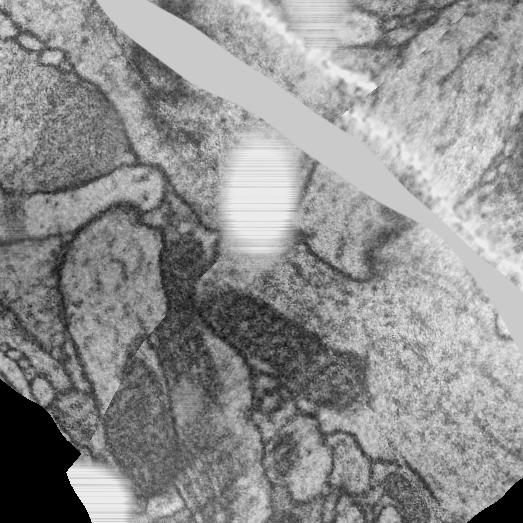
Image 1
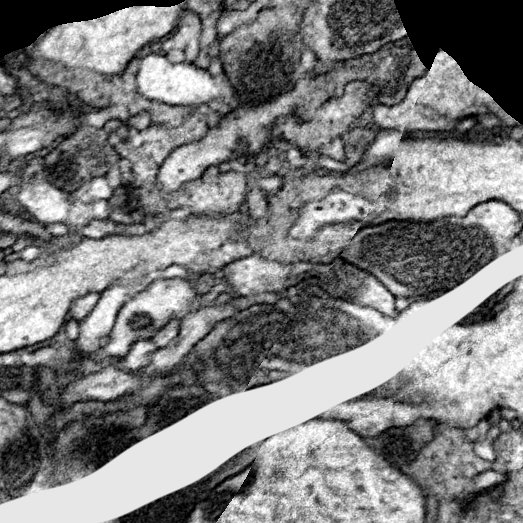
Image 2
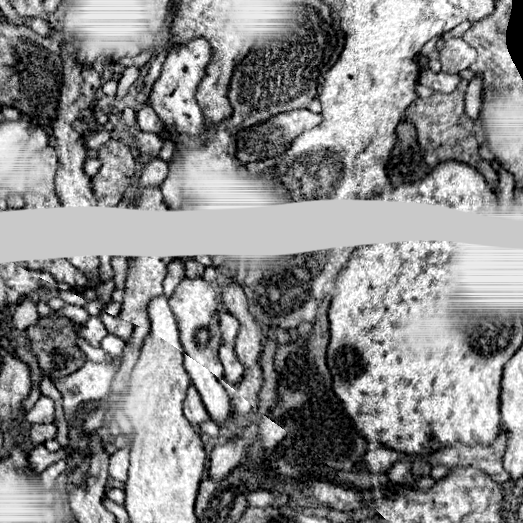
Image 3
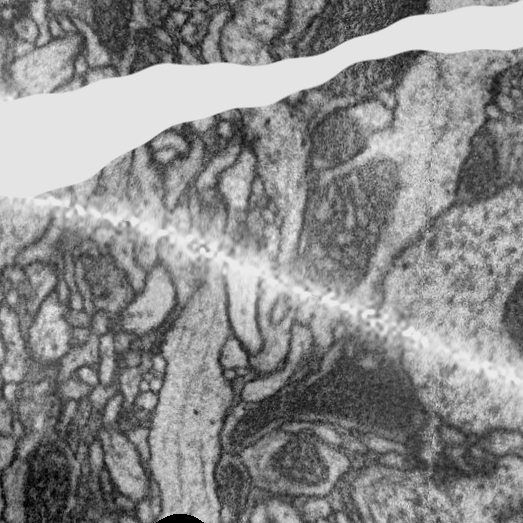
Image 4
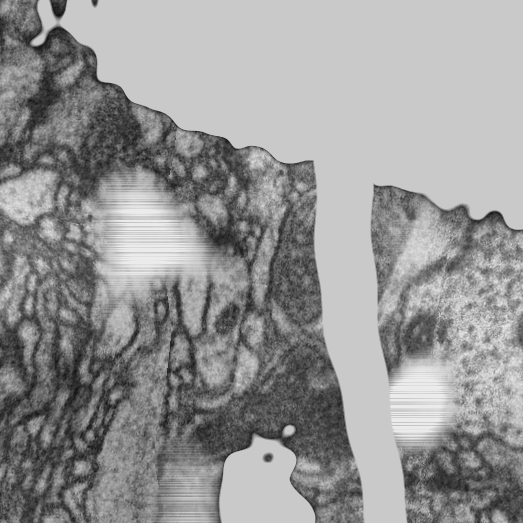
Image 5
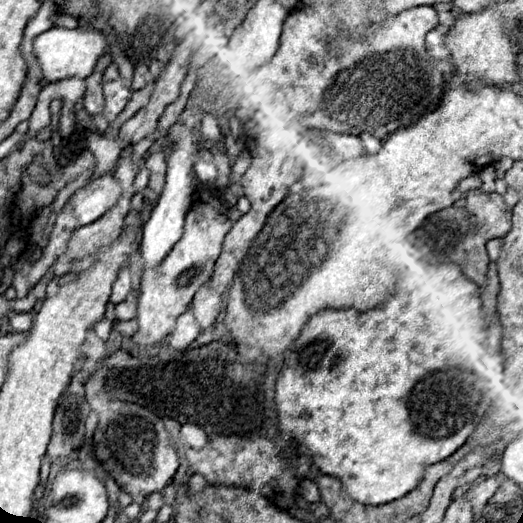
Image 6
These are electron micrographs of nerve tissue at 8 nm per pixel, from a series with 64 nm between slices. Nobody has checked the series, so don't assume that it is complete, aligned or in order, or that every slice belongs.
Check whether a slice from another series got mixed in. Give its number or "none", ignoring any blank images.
1

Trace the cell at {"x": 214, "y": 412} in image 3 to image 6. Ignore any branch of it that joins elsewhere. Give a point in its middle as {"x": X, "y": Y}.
{"x": 163, "y": 226}

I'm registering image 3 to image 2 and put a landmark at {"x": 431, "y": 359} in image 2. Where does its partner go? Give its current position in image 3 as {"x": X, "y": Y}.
{"x": 345, "y": 104}

